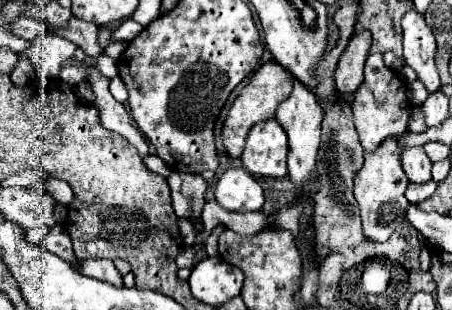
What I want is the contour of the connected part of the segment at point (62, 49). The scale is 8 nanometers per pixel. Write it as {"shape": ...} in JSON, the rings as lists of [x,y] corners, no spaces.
{"shape":[[[45,33],[45,35],[37,37],[33,41],[33,45],[23,51],[23,55],[27,59],[31,59],[38,81],[45,83],[49,79],[51,81],[59,77],[63,63],[69,57],[73,57],[75,49],[77,49],[75,43],[71,43],[67,39],[61,39],[57,35]]]}

